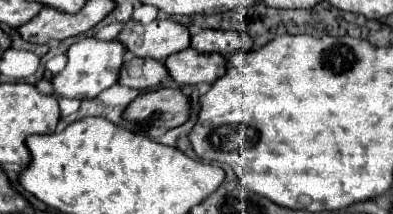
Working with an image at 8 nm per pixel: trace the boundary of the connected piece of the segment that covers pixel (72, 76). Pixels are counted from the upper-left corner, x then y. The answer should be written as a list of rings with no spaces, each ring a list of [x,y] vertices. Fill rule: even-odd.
[[[85,37],[77,43],[73,43],[67,51],[67,65],[61,73],[53,75],[51,87],[53,95],[59,97],[71,97],[71,99],[93,99],[103,89],[109,89],[117,83],[119,69],[123,63],[125,51],[117,41],[97,41],[93,37]]]

